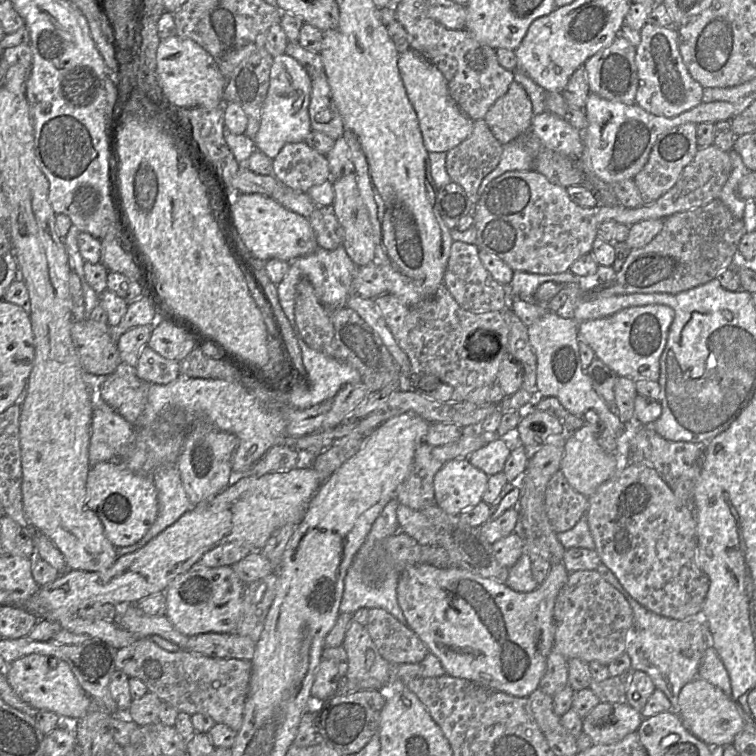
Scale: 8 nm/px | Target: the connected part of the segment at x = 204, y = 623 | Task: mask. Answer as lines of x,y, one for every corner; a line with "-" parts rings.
197,562
165,590
165,616
188,637
203,633
234,634
242,617
244,584
230,566
209,568

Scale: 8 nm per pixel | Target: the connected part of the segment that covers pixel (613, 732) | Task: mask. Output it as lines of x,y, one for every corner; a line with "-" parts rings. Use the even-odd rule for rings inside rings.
625,701
600,702
582,721
582,730
595,745
612,744
638,730
643,717

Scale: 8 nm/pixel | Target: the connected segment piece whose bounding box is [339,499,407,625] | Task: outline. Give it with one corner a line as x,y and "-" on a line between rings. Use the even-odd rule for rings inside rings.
392,499
385,506
380,516
374,522
365,543
355,556
345,577
344,592
339,607
340,614
349,613
353,615
360,608
381,608
402,624
407,625
397,597
397,584
400,574
392,567
391,560
383,547
384,540
389,536
402,532
400,531
396,514
398,505
399,502
396,499
-
372,579
376,581
371,582

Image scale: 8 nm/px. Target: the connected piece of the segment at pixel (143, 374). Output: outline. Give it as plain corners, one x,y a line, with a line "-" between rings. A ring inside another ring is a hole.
146,345
142,348
135,366
136,373
148,383
165,385
181,375
178,362
164,358

